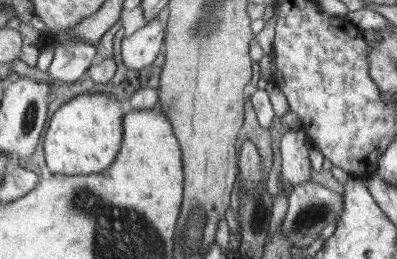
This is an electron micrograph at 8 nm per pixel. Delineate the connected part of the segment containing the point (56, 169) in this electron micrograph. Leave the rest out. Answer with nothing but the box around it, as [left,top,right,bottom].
[43,93,123,175]

